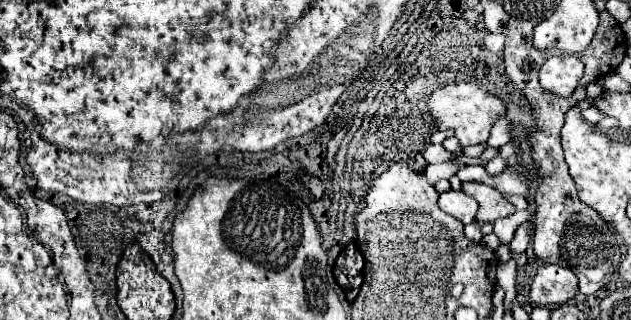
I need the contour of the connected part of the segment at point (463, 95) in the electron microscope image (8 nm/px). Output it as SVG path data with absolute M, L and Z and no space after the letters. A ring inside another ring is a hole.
M451 82L445 88L435 88L427 96L427 108L437 130L453 130L461 146L485 142L489 138L491 122L497 118L497 114L505 112L503 100L487 90L481 90L475 82Z

